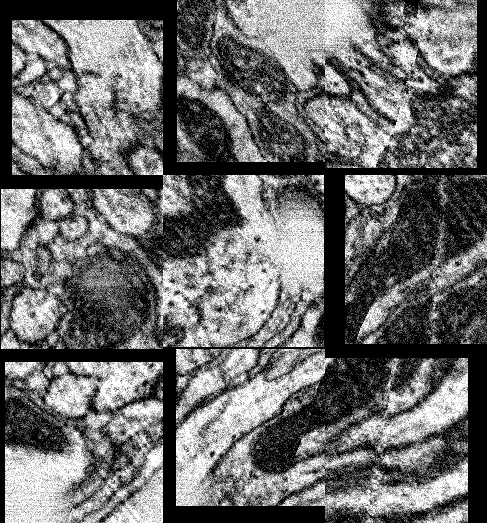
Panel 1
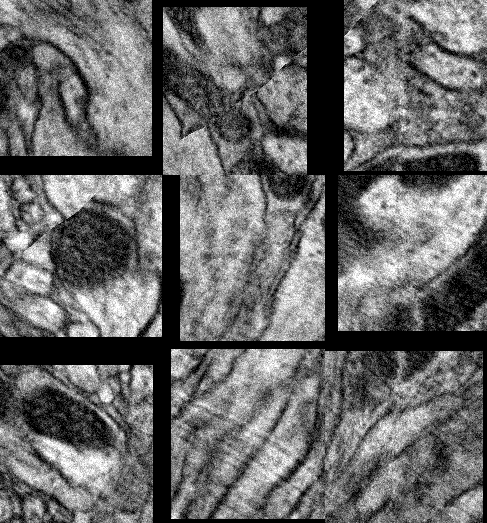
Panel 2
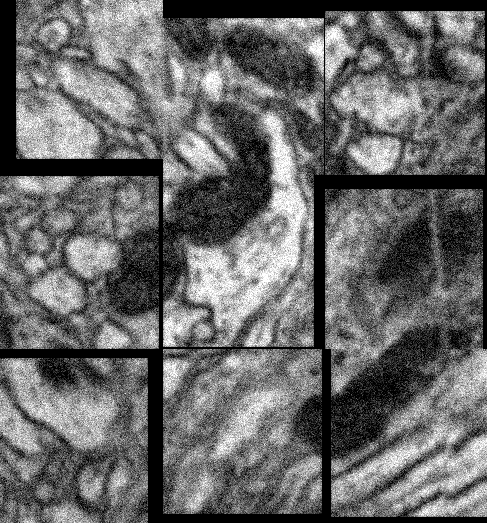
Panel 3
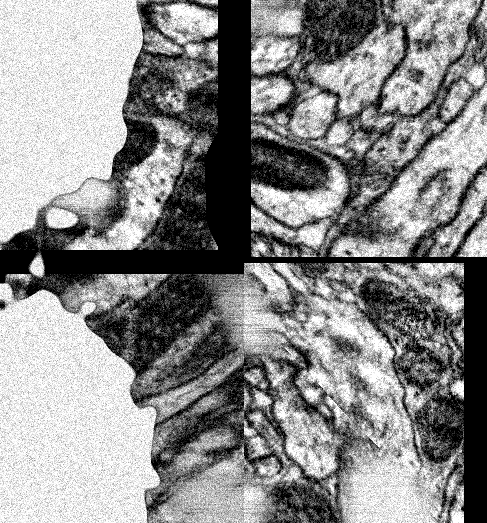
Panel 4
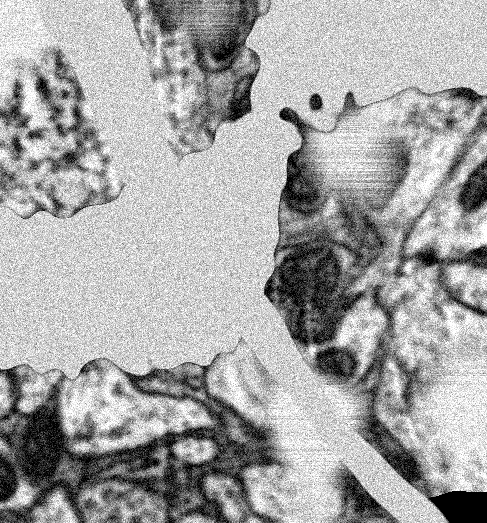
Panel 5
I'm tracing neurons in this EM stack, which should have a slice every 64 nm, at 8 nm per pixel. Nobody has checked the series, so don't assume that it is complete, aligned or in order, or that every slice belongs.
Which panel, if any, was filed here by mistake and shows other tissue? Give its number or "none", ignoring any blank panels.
5

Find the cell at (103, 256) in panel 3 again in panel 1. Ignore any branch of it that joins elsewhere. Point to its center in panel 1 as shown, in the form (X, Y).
(35, 314)

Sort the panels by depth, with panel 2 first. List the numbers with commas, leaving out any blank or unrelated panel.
2, 4, 1, 3

